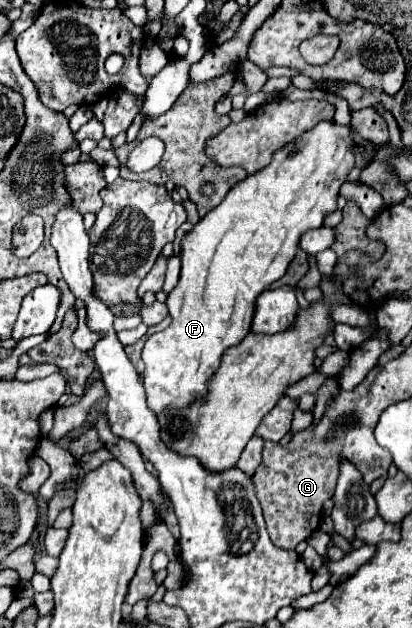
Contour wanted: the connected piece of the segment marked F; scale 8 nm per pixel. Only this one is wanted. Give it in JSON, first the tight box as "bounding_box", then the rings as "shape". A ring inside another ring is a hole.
{"bounding_box":[141,121,355,413],"shape":[[[321,121],[317,127],[279,149],[265,169],[249,175],[239,185],[235,185],[227,193],[223,203],[209,211],[185,235],[181,251],[183,277],[165,301],[171,315],[171,325],[159,333],[153,333],[145,341],[141,353],[141,359],[145,363],[143,385],[147,391],[147,407],[151,407],[153,413],[187,407],[195,397],[205,395],[207,383],[219,367],[223,351],[241,343],[241,339],[249,335],[255,299],[259,297],[259,293],[285,275],[291,259],[297,253],[301,233],[321,227],[325,213],[337,209],[339,187],[355,165],[351,153],[355,141],[351,137],[351,131],[351,127]]]}

